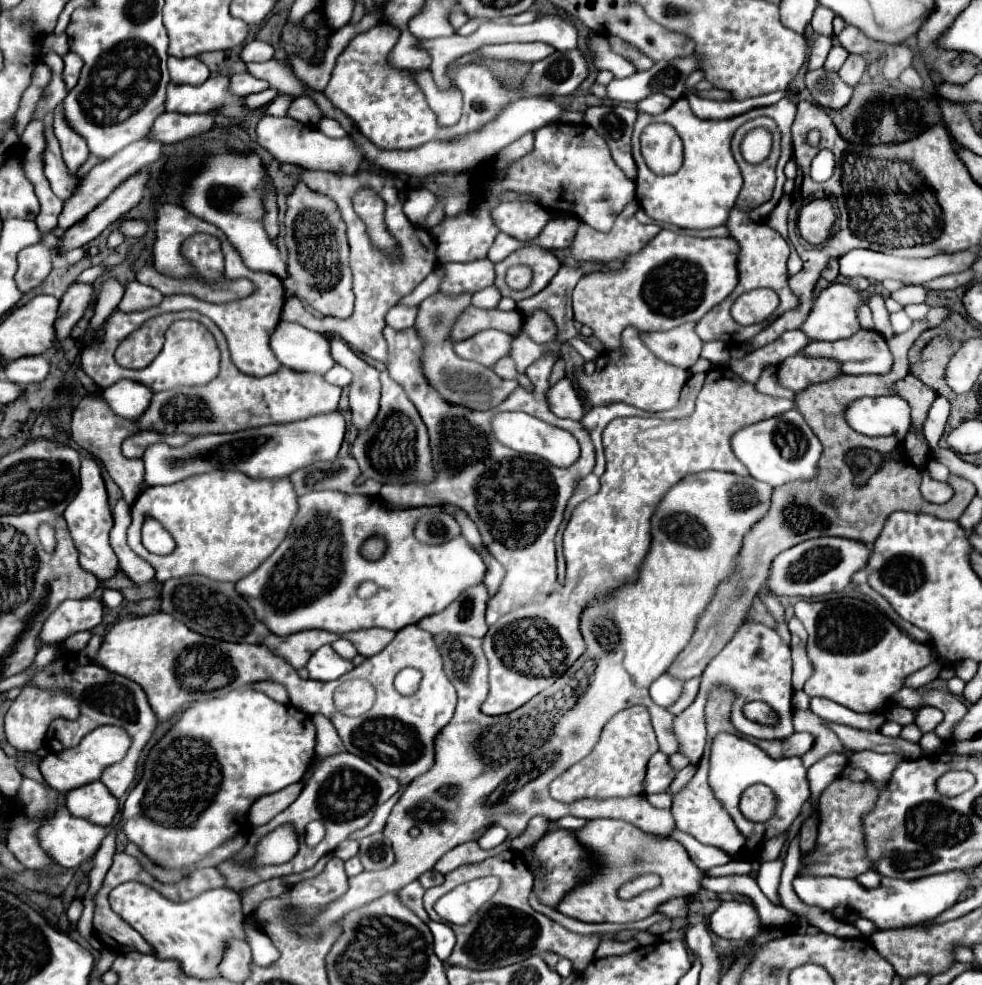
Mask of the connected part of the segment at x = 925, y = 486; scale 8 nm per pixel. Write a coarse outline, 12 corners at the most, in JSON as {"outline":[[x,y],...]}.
{"outline":[[924,472],[922,496],[928,502],[948,502],[952,488]]}

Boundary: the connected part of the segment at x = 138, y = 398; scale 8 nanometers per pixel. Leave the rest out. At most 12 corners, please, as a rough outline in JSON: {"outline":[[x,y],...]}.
{"outline":[[120,380],[102,396],[114,414],[134,422],[148,408],[144,384]]}

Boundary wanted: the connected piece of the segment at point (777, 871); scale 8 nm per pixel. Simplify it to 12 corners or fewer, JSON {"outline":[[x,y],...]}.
{"outline":[[784,860],[762,862],[762,892],[779,905],[777,891]]}

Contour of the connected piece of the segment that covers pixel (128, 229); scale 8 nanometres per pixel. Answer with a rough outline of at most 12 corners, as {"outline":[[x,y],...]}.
{"outline":[[122,220],[118,226],[120,234],[142,236],[146,222]]}

